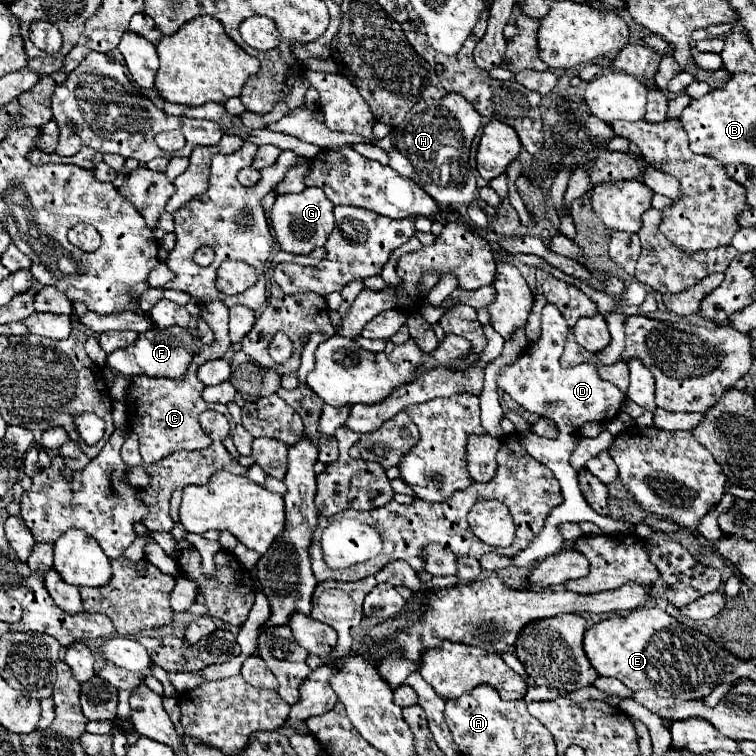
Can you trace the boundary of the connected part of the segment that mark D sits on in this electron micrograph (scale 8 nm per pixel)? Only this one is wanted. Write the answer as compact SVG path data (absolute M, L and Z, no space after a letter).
M546 305L542 309L542 335L540 335L540 339L536 343L528 345L524 355L520 355L512 365L508 365L498 379L498 387L502 391L506 391L516 403L520 403L524 409L528 409L532 413L538 413L540 417L548 417L556 423L558 437L554 441L544 441L542 449L526 449L526 451L534 459L538 459L540 463L544 463L552 469L552 473L560 481L562 495L564 495L564 503L552 509L552 513L548 515L540 535L536 535L536 539L532 539L532 543L526 549L522 549L514 557L510 557L514 567L530 567L530 565L536 565L538 561L546 559L548 555L556 555L556 551L562 551L564 549L564 537L560 535L560 525L568 523L568 521L572 521L572 523L592 521L605 535L626 535L626 531L632 533L632 529L634 529L632 523L596 515L596 511L590 509L590 505L586 503L586 499L580 493L578 473L568 463L570 453L574 451L574 445L576 445L578 429L588 421L602 423L608 417L614 419L618 415L622 403L628 397L614 383L602 379L596 371L596 365L592 365L592 363L562 367L560 357L562 357L562 351L564 351L564 345L566 345L566 335L568 335L566 319L560 315L558 307Z

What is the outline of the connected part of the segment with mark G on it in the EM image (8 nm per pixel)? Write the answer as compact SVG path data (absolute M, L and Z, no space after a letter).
M306 187L302 193L276 195L276 203L270 211L270 221L280 247L292 255L308 255L316 247L324 247L328 235L334 229L332 209L332 201L318 187Z

